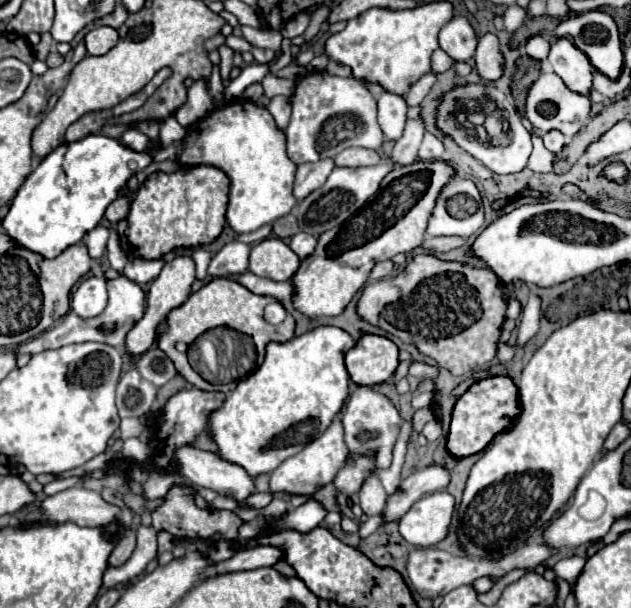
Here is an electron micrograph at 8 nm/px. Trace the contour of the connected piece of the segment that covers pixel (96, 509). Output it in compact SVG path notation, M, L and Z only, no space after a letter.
M80 486L68 488L42 502L46 520L50 522L74 522L78 526L102 526L110 520L120 520L120 508L102 500L94 490Z

